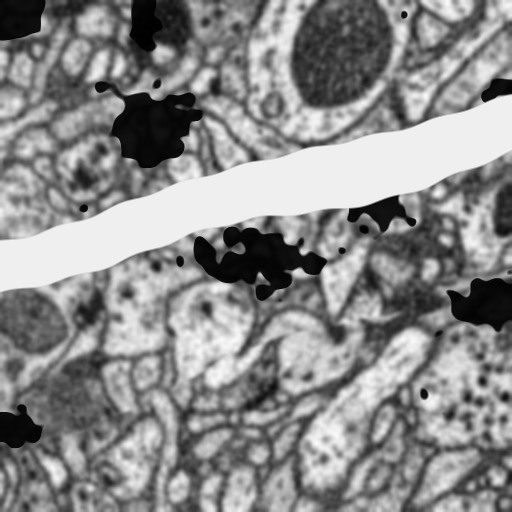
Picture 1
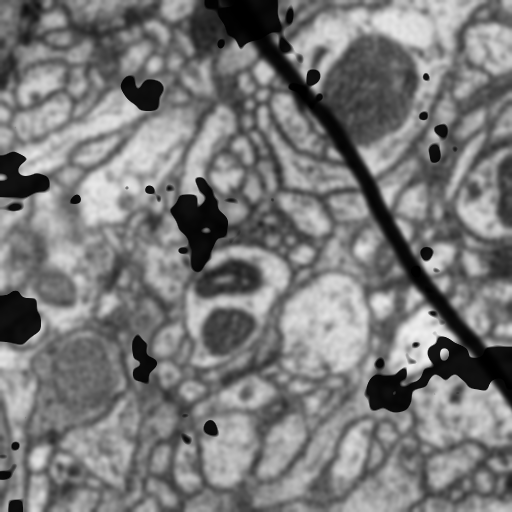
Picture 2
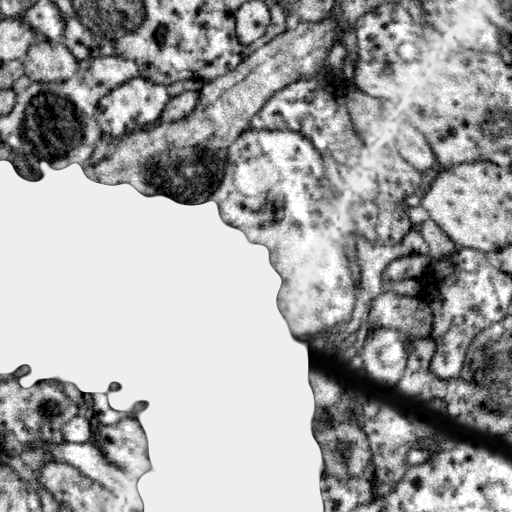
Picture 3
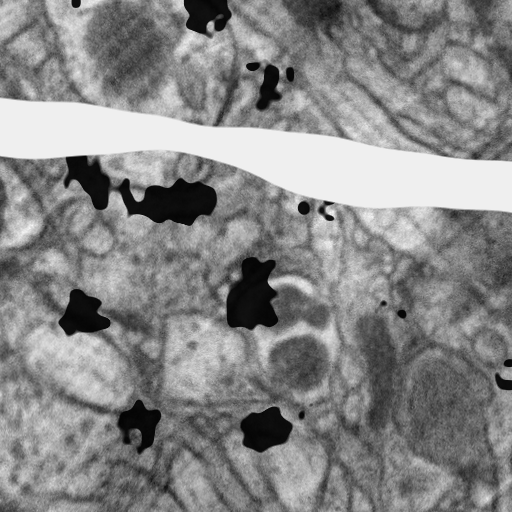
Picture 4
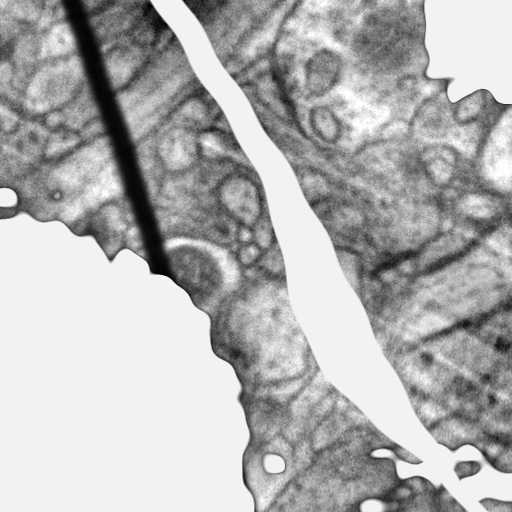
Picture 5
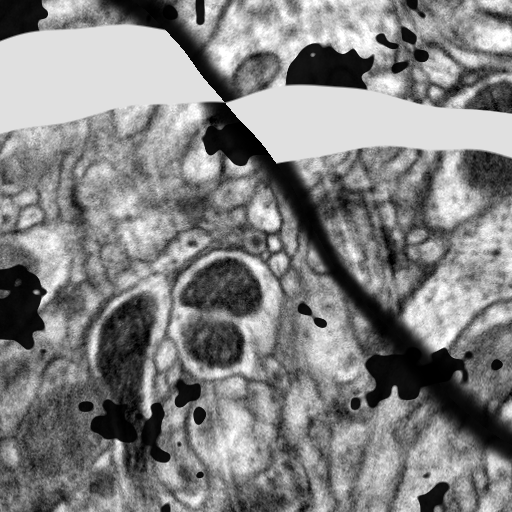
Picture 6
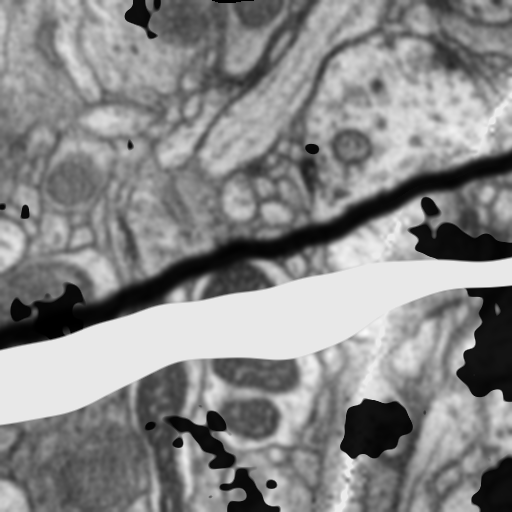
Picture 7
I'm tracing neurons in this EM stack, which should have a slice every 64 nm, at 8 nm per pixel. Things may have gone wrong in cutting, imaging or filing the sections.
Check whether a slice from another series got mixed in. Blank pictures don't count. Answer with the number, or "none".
3

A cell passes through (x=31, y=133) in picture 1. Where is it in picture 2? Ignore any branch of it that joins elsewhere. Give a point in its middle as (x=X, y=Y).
(x=89, y=156)

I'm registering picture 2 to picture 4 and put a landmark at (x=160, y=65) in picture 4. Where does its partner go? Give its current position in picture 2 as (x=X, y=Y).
(x=336, y=101)

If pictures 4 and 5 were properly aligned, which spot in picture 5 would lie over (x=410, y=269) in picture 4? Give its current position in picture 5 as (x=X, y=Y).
(x=102, y=219)

